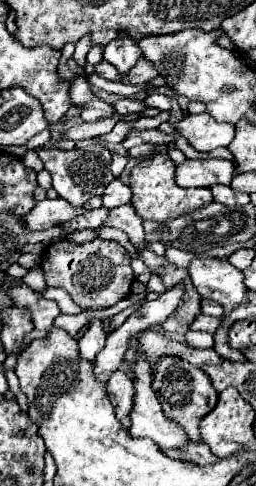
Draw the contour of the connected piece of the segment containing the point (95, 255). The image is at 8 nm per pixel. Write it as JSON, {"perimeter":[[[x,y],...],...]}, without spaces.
{"perimeter":[[[94,238],[86,244],[70,244],[68,240],[60,240],[46,248],[42,258],[42,270],[48,286],[58,286],[70,292],[72,300],[84,310],[102,310],[118,304],[122,298],[130,294],[130,286],[134,282],[134,272],[130,268],[130,254],[124,246],[110,240]]]}

